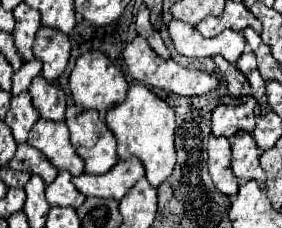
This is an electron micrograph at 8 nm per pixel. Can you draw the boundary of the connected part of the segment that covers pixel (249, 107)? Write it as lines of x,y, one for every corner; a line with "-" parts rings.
249,98
245,104
239,106
217,106
213,110
213,134
231,138
241,130
253,132
255,128
253,108
255,108
253,98

